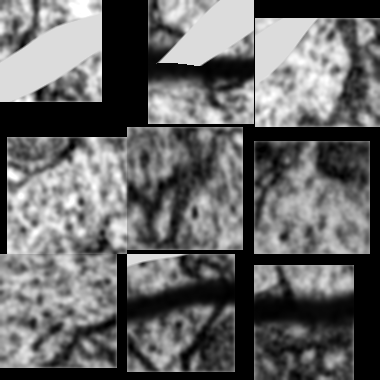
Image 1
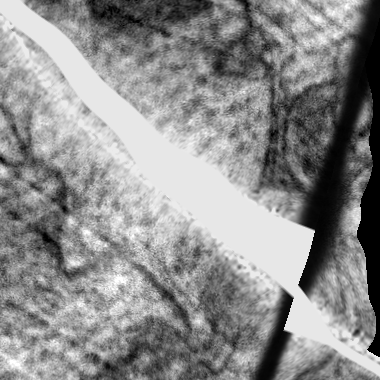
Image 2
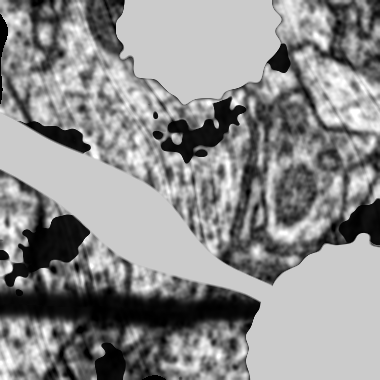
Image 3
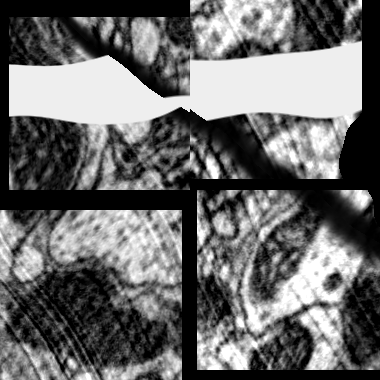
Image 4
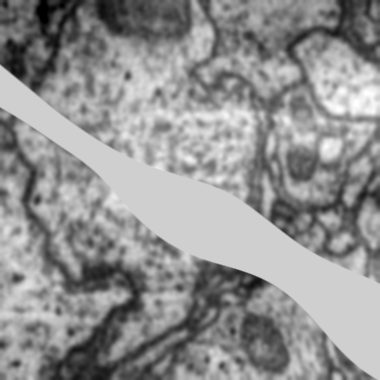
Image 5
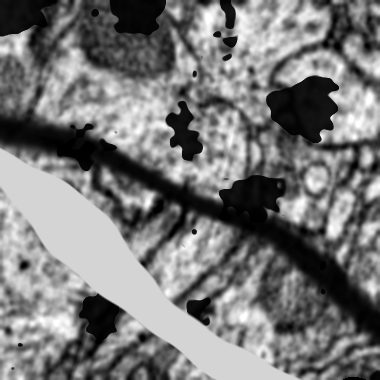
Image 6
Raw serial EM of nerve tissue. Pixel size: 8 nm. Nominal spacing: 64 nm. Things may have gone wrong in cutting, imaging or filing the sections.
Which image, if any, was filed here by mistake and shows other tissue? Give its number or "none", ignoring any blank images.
4

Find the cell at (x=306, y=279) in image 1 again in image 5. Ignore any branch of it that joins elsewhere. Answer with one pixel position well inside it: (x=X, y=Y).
(x=347, y=86)

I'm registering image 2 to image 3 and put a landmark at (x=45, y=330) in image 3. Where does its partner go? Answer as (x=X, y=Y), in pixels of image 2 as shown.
(x=80, y=356)

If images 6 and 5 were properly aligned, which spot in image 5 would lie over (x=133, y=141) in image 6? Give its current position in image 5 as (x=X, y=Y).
(x=134, y=134)

